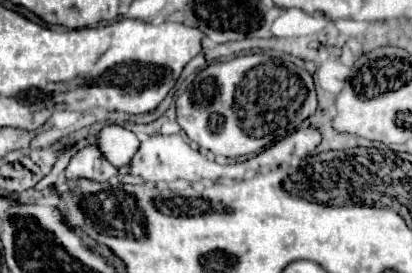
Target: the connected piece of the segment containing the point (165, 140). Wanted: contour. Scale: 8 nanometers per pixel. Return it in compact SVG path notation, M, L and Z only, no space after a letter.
M152 135L144 143L140 143L140 149L136 151L132 163L130 163L130 175L142 177L144 181L152 183L172 183L176 179L184 181L200 181L200 179L216 179L218 177L218 165L202 157L198 151L194 151L180 135Z

